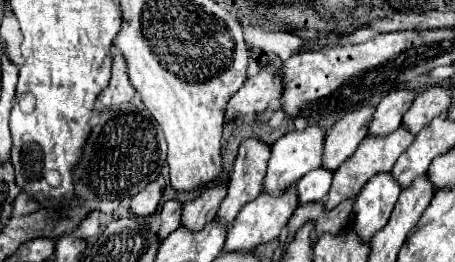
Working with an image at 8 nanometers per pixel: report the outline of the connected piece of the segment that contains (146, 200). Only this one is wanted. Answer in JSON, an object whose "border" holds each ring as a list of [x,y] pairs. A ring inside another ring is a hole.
{"border":[[[158,176],[152,184],[148,184],[142,192],[138,192],[132,198],[132,212],[136,216],[150,216],[150,214],[154,214],[158,204],[160,204],[162,190],[164,190],[164,178]]]}

